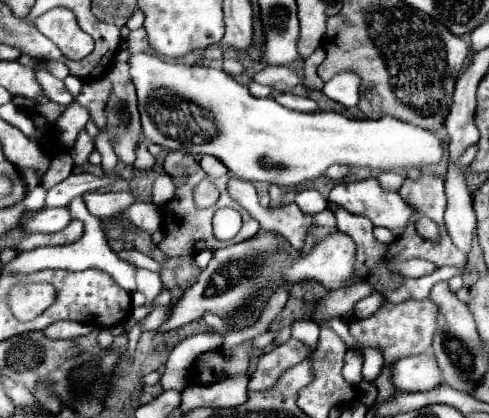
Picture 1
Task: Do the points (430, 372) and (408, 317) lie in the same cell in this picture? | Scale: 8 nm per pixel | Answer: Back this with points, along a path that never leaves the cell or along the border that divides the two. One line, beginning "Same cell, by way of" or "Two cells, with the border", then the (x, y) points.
Two cells, with the border (397, 361), (406, 357), (411, 357), (431, 350)

